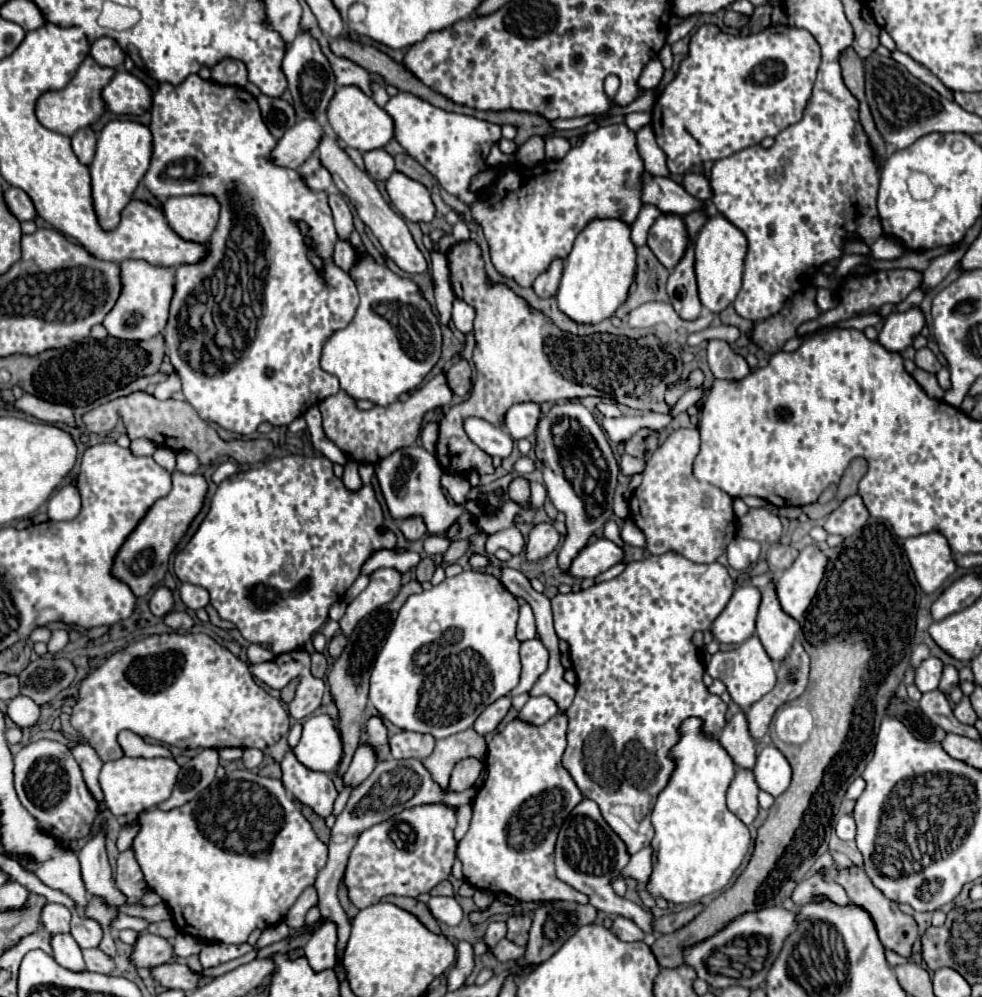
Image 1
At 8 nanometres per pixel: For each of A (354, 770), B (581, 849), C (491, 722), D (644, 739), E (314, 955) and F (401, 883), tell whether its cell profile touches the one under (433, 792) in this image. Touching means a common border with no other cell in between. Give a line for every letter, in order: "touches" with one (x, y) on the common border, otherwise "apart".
A: touches (368, 776)
B: apart
C: apart
D: apart
E: touches (336, 940)
F: touches (384, 821)

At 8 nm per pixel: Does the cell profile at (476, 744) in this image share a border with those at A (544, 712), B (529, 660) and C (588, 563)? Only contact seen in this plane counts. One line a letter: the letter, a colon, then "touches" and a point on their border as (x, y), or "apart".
A: apart
B: apart
C: apart

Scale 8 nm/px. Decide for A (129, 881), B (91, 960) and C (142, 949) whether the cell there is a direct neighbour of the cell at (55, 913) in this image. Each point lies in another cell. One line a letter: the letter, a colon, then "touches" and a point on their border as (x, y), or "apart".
A: apart
B: apart
C: apart

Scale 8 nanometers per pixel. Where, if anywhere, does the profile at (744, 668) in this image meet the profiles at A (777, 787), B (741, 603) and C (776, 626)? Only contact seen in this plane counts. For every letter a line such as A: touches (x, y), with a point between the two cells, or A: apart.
A: apart
B: touches (744, 640)
C: touches (764, 649)

